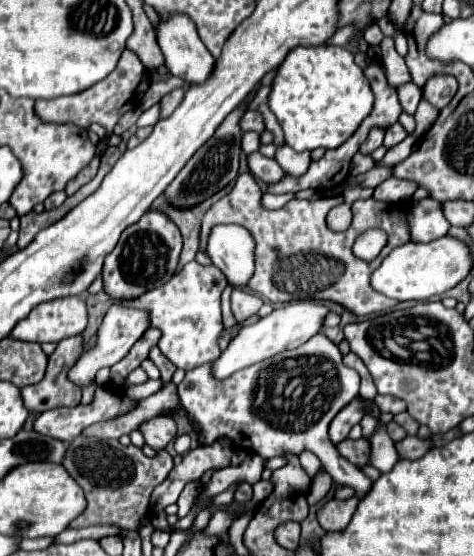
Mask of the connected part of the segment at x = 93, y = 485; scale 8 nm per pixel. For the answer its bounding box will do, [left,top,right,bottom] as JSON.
[64,437,174,531]

